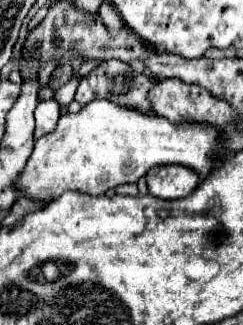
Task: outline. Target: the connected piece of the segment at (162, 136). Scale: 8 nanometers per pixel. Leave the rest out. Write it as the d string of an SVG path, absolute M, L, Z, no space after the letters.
M94 99L92 103L84 105L78 113L64 113L60 117L58 127L36 139L34 151L16 183L16 187L30 195L32 199L56 199L64 191L84 191L90 195L102 195L106 189L118 187L122 183L136 183L140 177L144 177L154 165L184 165L198 173L200 177L206 177L216 165L218 165L218 149L226 141L224 131L218 127L212 127L208 123L172 123L156 113L142 113L132 107L124 107L118 103L112 103L108 99Z

